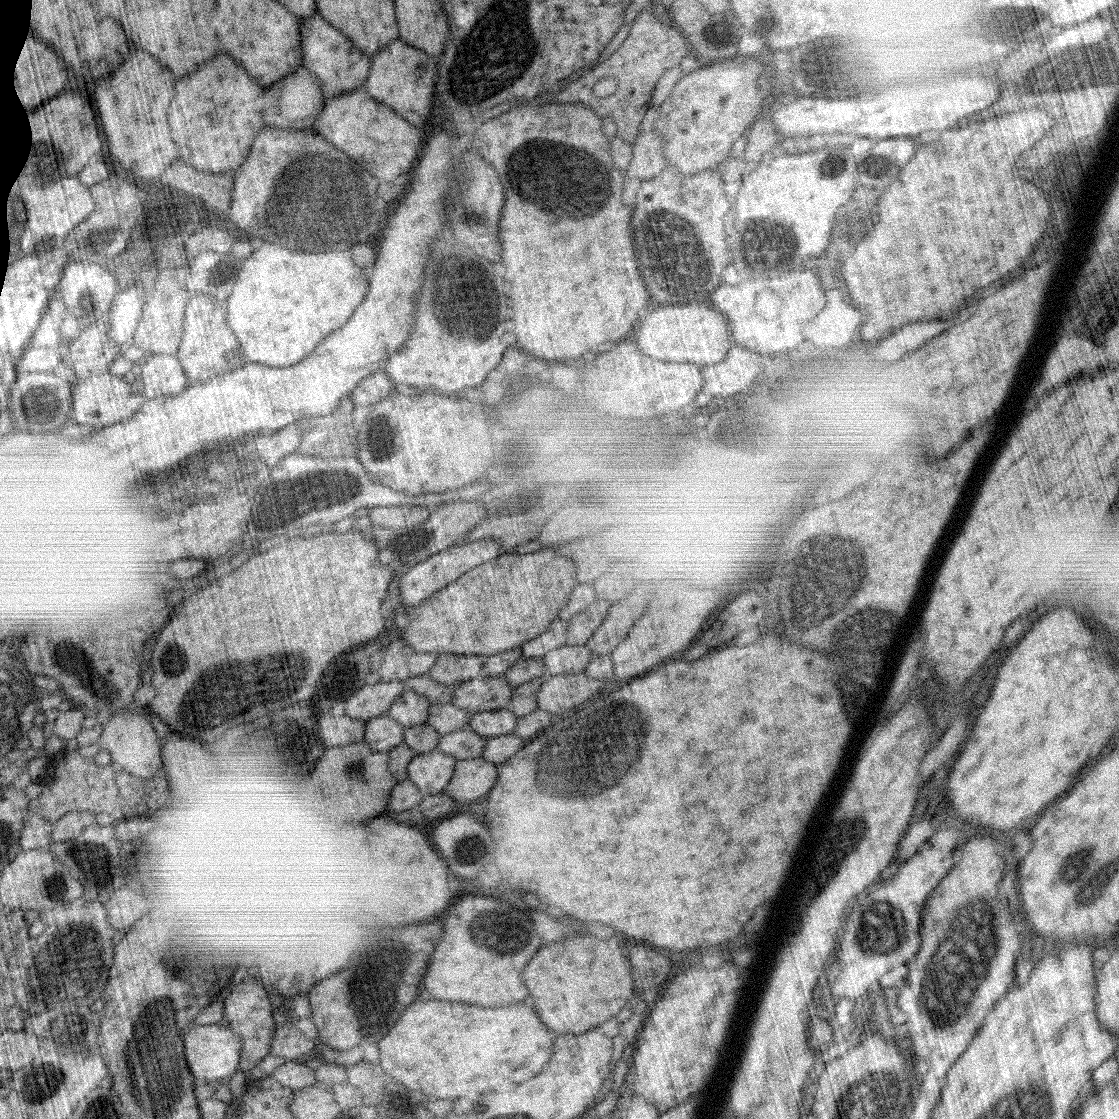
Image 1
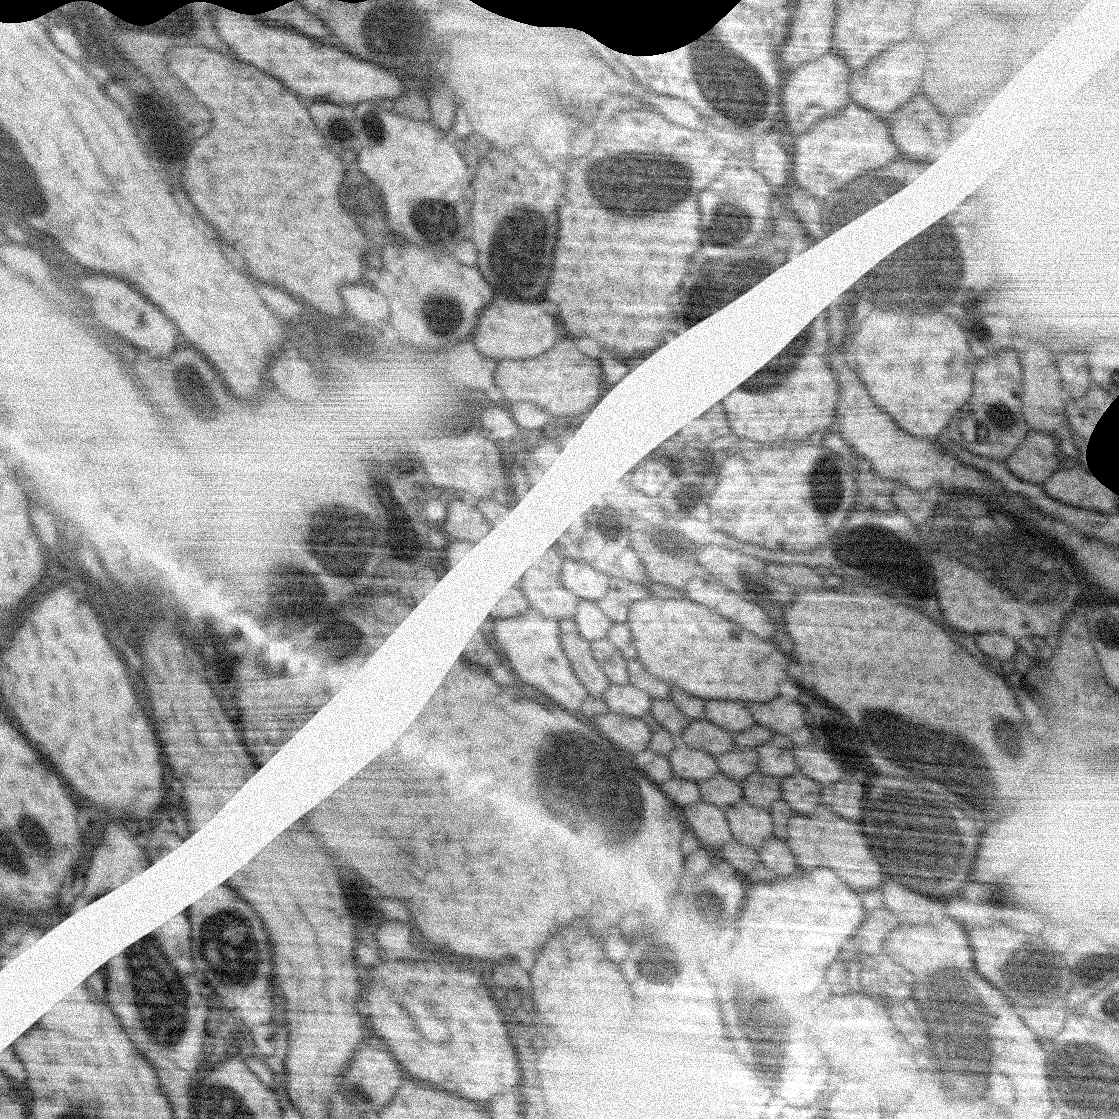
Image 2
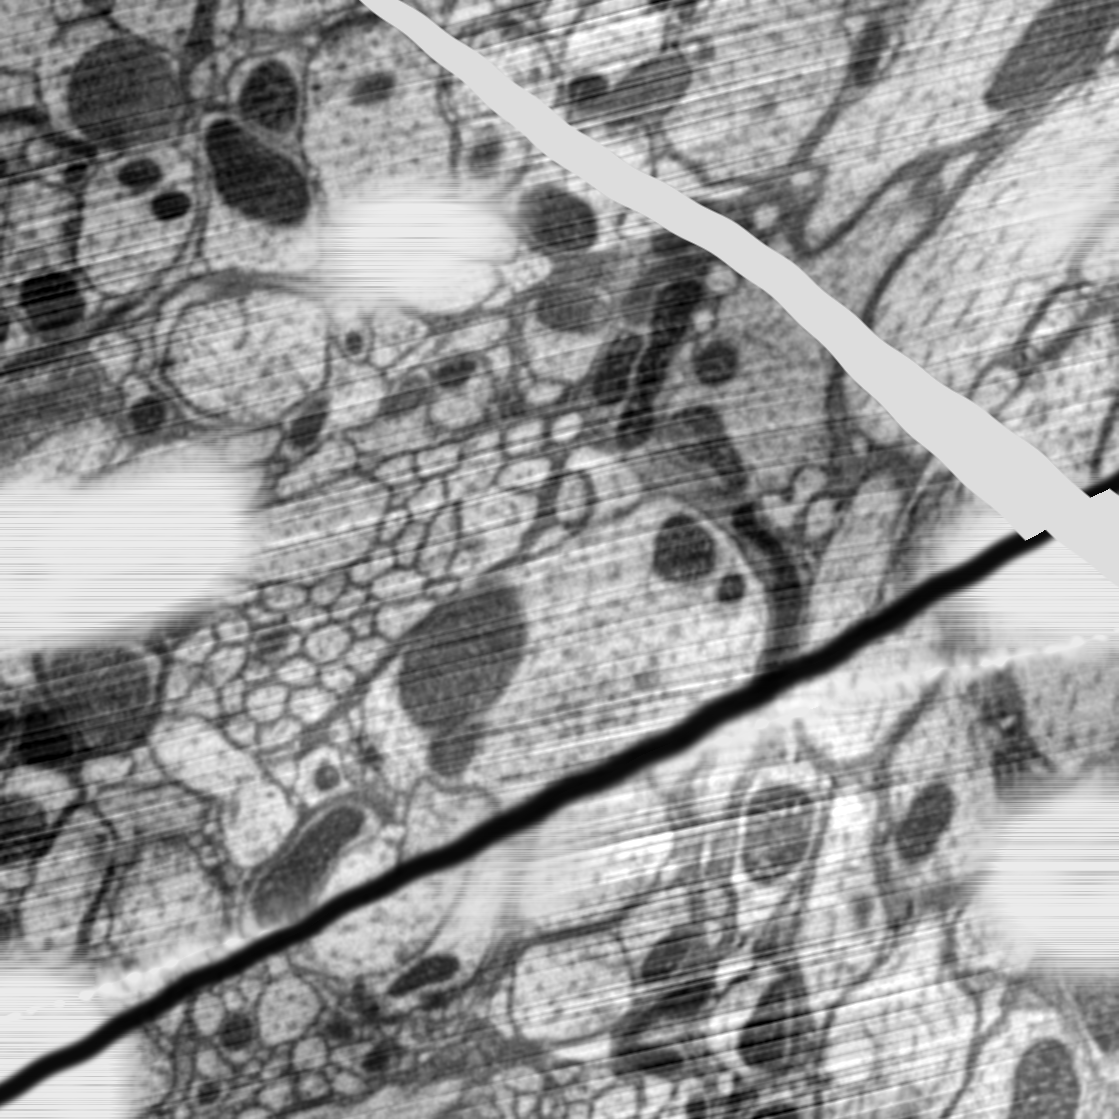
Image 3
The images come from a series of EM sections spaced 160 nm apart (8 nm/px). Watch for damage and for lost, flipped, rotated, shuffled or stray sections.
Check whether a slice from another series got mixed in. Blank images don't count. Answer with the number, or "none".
none

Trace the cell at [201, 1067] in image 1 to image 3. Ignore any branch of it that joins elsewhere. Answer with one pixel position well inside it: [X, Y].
[131, 992]

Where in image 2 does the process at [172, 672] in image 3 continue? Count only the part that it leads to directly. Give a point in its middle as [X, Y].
[844, 799]

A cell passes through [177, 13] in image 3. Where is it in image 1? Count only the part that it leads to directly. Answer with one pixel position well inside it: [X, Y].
[385, 144]

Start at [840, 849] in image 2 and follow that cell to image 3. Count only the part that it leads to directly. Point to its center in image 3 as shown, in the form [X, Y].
[204, 699]

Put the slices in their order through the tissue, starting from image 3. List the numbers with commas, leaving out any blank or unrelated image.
3, 2, 1

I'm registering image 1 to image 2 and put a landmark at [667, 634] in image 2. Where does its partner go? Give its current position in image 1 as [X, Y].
[524, 592]

